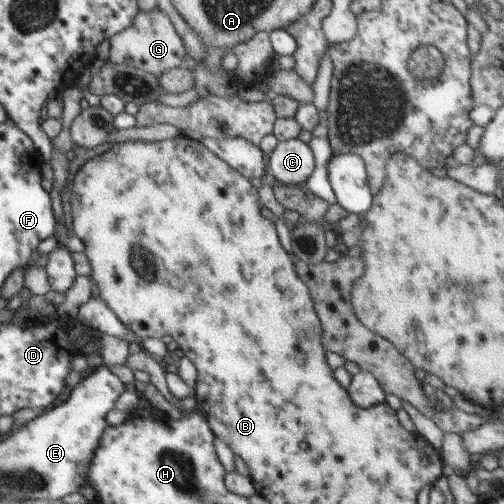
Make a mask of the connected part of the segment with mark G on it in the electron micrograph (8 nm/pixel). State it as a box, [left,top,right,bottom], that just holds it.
[108,6,187,77]

